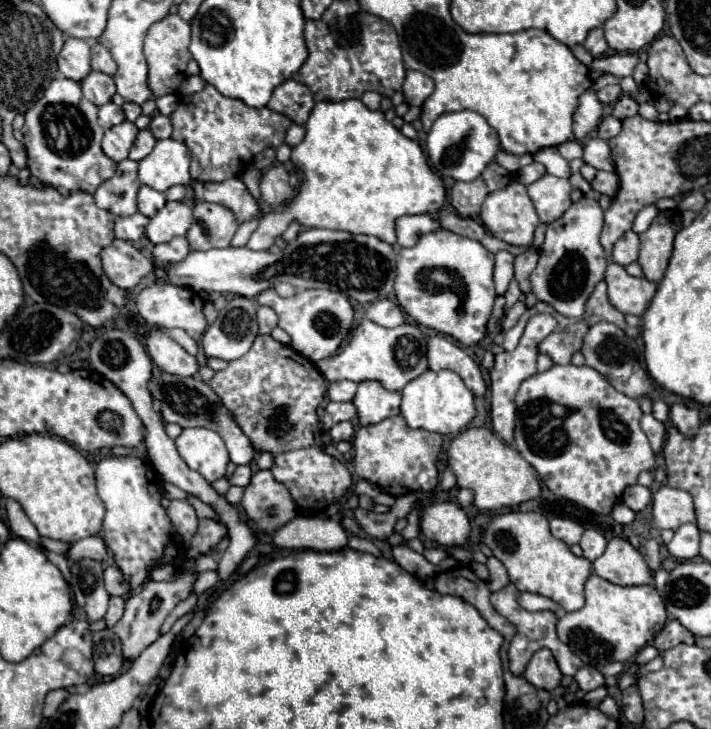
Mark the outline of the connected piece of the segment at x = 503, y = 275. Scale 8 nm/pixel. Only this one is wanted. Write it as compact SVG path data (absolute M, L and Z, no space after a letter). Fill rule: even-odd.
M508 250L496 252L496 264L494 264L496 292L504 294L508 290L508 284L512 278L514 278L514 256Z

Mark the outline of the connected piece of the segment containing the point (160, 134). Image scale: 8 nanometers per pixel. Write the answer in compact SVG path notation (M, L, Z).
M156 112L154 116L152 116L152 122L150 122L150 132L160 140L160 138L170 138L170 134L172 134L172 122L170 122L170 118L168 116L164 116L164 114L160 114L160 112Z

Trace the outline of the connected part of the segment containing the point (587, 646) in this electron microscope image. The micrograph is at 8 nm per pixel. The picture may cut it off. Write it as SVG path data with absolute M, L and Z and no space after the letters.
M596 574L586 582L586 604L558 620L560 640L590 666L626 662L664 628L666 608L654 586L618 586Z

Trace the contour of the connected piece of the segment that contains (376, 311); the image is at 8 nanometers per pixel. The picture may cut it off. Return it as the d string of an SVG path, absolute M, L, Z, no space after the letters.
M394 300L372 302L370 308L366 310L366 318L376 322L376 324L380 324L380 326L386 326L386 328L394 328L394 326L404 324L402 308Z

